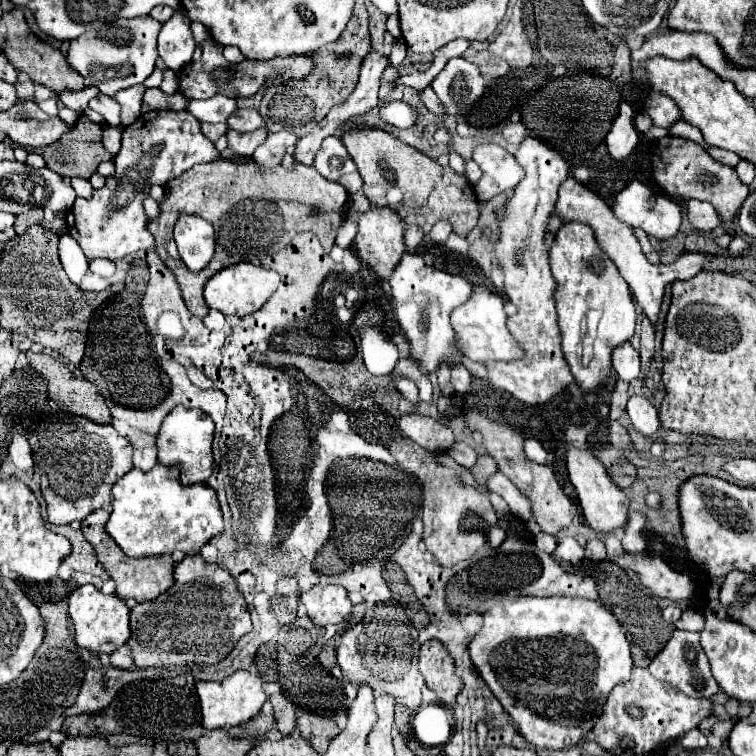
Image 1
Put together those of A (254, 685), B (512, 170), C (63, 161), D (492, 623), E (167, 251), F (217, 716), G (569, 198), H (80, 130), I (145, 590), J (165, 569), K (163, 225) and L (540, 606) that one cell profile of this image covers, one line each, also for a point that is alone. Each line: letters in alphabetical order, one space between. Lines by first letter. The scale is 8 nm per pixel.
A F
B
C H
D L
E K
G
I J

